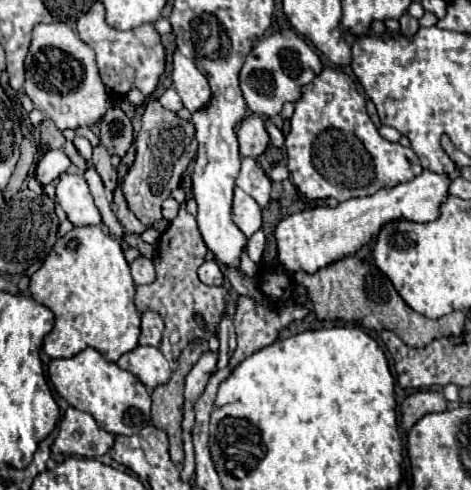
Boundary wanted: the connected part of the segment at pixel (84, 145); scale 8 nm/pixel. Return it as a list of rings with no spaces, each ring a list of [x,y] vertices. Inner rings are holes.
[[[75,136],[73,144],[75,144],[77,152],[79,152],[85,160],[91,160],[91,150],[93,150],[93,146],[91,146],[91,142],[89,142],[87,138],[83,138],[83,136]]]

